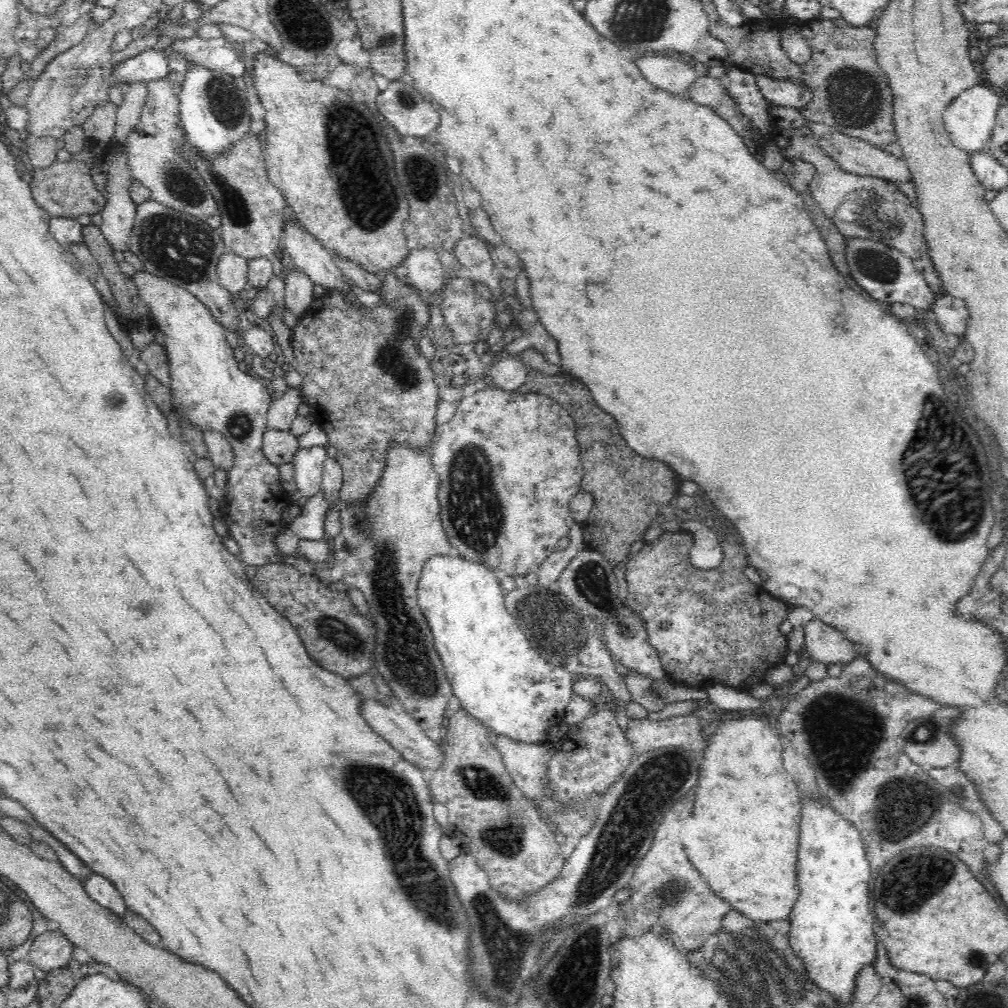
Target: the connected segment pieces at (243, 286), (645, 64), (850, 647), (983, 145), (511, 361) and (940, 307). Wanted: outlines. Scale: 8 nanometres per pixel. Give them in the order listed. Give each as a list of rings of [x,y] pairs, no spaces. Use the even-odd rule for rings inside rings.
[[[224,253],[217,264],[219,283],[233,296],[242,295],[249,288],[248,269],[248,259],[236,253]]]
[[[648,54],[642,56],[636,60],[636,66],[640,68],[642,76],[644,76],[648,82],[652,82],[656,88],[666,90],[666,92],[678,96],[686,96],[690,86],[692,86],[697,79],[694,66],[686,65],[683,61],[669,54]]]
[[[816,618],[805,628],[805,646],[813,660],[829,665],[845,664],[863,654],[856,652],[854,642],[845,638],[838,629]]]
[[[976,85],[964,90],[956,96],[942,113],[944,130],[948,133],[949,141],[967,154],[987,150],[988,142],[993,133],[996,115],[1000,105],[1000,95],[988,85]]]
[[[517,356],[489,360],[486,373],[492,378],[492,386],[506,392],[518,390],[527,380],[528,370]]]
[[[942,293],[938,295],[931,312],[935,314],[937,323],[944,332],[956,334],[963,339],[971,317],[964,300]]]

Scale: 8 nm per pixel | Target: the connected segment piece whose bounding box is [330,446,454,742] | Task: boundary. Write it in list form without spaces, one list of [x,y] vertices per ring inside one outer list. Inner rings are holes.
[[[394,446],[390,448],[388,456],[386,456],[386,468],[382,478],[380,478],[380,484],[370,494],[369,502],[363,504],[363,508],[356,507],[356,504],[349,504],[348,507],[340,510],[343,530],[340,535],[334,538],[334,570],[330,570],[332,574],[332,580],[334,582],[343,582],[346,589],[360,590],[366,598],[366,604],[368,604],[368,616],[373,621],[375,626],[375,647],[372,654],[372,668],[378,674],[382,675],[382,678],[386,681],[386,684],[390,687],[393,700],[397,703],[399,709],[404,710],[406,714],[410,715],[417,723],[420,728],[426,733],[428,738],[436,741],[442,742],[442,722],[444,722],[444,717],[446,716],[447,706],[450,699],[453,697],[453,690],[451,689],[450,681],[447,679],[447,674],[434,646],[434,638],[432,633],[432,627],[430,623],[426,620],[426,617],[422,614],[418,604],[418,584],[422,576],[422,571],[424,566],[431,560],[432,557],[448,557],[453,551],[453,545],[447,538],[446,532],[444,531],[441,517],[440,517],[440,502],[437,498],[438,490],[438,477],[436,472],[434,472],[434,464],[428,454],[422,454],[422,452],[413,452],[412,448],[404,448],[404,446]]]

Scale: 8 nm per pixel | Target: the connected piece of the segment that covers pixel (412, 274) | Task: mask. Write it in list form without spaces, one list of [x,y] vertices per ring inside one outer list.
[[[413,250],[405,260],[407,282],[422,295],[436,294],[444,286],[441,260],[433,250]]]

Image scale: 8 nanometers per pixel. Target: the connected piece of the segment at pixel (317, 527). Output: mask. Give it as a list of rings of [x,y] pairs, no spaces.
[[[320,489],[302,507],[301,514],[290,524],[290,530],[301,540],[322,540],[326,536],[325,522],[331,504]]]

